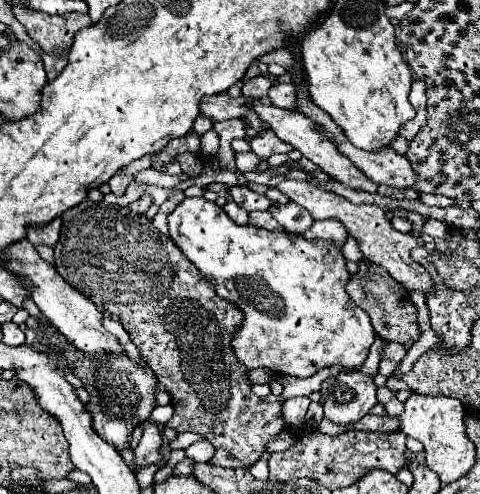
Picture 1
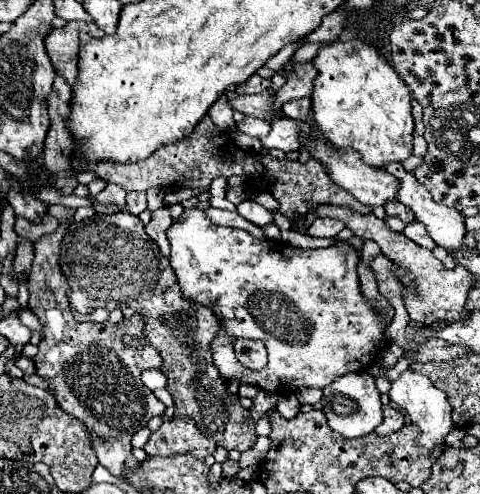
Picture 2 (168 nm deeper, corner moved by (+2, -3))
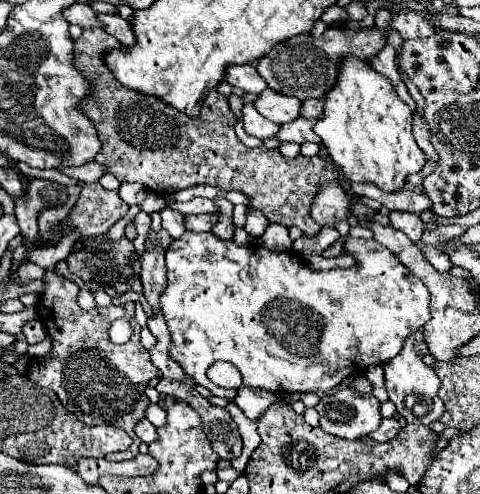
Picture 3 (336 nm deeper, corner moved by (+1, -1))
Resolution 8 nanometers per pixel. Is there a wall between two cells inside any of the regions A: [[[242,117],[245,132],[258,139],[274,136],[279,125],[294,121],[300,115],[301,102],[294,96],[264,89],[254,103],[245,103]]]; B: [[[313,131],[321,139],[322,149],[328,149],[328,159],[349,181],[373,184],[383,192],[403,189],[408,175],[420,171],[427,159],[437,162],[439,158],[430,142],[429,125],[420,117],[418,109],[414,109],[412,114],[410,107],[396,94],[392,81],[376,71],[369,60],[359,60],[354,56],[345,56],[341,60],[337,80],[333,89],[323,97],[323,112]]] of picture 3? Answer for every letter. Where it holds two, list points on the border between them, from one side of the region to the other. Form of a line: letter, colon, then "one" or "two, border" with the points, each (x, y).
A: two, border (253, 103), (253, 106), (261, 114), (278, 125)
B: two, border (413, 114), (411, 123), (412, 136), (417, 146), (427, 158)

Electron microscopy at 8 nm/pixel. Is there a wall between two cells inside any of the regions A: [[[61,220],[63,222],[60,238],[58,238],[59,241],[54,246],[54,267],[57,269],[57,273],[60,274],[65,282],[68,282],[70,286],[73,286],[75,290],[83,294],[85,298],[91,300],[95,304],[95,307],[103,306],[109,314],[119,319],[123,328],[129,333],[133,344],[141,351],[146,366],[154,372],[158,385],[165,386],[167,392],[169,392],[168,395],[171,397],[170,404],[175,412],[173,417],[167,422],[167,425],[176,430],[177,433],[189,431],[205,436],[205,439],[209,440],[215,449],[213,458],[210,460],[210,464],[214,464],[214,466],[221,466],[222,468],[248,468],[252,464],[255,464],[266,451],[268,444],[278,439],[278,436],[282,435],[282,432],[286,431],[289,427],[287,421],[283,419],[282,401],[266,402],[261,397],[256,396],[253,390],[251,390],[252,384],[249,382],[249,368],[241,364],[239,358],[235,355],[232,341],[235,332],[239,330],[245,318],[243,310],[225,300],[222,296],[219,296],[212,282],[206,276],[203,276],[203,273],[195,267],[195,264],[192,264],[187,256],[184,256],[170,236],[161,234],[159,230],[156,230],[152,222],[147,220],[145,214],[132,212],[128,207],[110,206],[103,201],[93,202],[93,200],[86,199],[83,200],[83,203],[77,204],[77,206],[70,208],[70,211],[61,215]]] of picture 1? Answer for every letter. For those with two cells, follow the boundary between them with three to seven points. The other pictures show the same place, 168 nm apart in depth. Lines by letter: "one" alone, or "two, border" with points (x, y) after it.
A: one

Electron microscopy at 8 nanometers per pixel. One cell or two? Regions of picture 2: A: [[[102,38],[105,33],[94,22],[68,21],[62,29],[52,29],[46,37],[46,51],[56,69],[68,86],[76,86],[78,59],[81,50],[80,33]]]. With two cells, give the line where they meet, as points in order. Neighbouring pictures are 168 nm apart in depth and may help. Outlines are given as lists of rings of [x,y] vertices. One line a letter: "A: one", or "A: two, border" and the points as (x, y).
A: one

